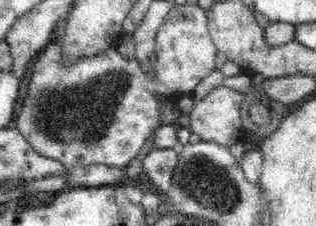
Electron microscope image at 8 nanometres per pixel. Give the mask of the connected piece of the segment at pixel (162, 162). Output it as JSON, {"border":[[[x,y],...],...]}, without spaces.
{"border":[[[177,148],[152,149],[142,161],[142,173],[157,186],[156,193],[166,195],[171,191],[174,167],[178,160]]]}

